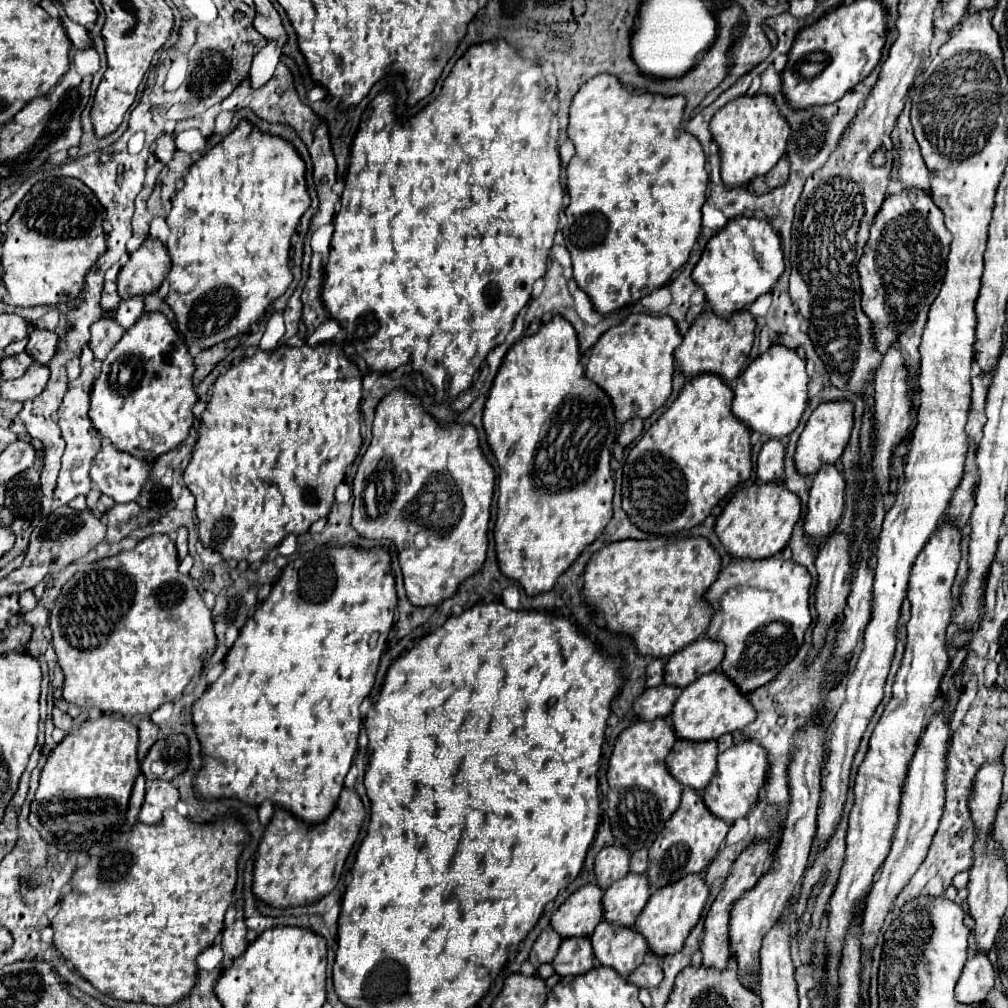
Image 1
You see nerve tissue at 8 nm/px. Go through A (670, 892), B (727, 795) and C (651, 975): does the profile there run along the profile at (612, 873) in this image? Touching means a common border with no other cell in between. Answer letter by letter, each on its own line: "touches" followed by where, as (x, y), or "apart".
A: apart
B: apart
C: apart

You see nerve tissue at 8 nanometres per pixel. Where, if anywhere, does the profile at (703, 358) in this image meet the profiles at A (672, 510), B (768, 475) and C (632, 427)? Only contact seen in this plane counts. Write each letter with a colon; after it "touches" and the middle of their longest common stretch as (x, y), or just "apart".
A: touches (713, 373)
B: apart
C: apart

